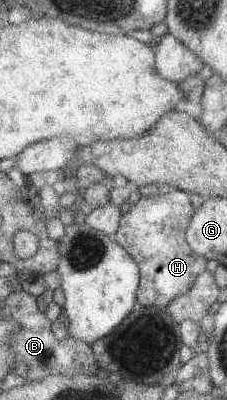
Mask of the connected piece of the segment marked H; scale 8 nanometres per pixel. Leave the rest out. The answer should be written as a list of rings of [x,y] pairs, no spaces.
[[[173,189],[163,195],[141,197],[122,215],[119,229],[113,238],[139,264],[139,307],[157,306],[165,309],[174,299],[191,291],[197,278],[207,271],[208,259],[197,253],[186,238],[186,231],[195,212],[196,209],[189,201],[189,192]]]

